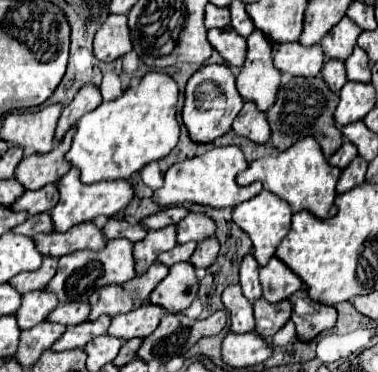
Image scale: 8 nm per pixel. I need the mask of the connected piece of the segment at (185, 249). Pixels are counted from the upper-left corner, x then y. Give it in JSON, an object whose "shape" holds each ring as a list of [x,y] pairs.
{"shape":[[[196,242],[176,244],[172,250],[168,250],[168,252],[162,252],[162,254],[158,256],[158,262],[166,264],[166,266],[172,266],[172,264],[176,264],[176,262],[184,262],[184,260],[190,260],[190,256],[192,256],[194,248],[196,248]]]}

